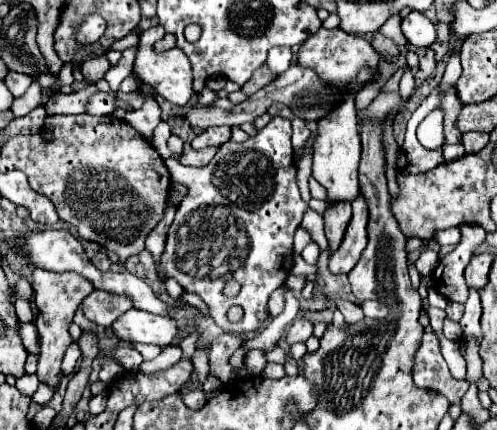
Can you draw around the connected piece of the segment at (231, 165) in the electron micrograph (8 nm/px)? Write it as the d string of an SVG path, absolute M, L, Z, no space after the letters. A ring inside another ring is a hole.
M273 116L273 120L259 130L247 142L225 142L215 154L215 158L201 168L189 168L179 164L175 158L165 160L165 166L173 182L187 186L187 196L181 200L175 212L175 220L169 226L165 248L161 254L161 270L167 278L175 278L185 292L197 292L209 304L211 316L219 328L229 334L247 334L261 328L267 318L267 300L273 290L285 284L293 268L293 232L301 226L303 214L309 208L301 200L297 180L295 180L295 162L293 162L293 144L291 144L291 120ZM227 282L239 282L243 288L237 296L225 296ZM239 304L245 310L245 318L239 324L227 320L227 310Z

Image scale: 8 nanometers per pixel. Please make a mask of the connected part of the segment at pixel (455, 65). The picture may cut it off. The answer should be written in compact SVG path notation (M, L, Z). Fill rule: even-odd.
M455 50L455 56L451 56L447 62L447 70L441 80L441 90L447 90L451 84L455 84L459 76L461 76L461 58L459 58L459 50Z

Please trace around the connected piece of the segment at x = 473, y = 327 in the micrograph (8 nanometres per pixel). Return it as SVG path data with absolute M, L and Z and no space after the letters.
M471 288L469 298L465 302L465 314L459 320L463 334L473 336L475 342L481 342L481 300L479 300L479 290Z

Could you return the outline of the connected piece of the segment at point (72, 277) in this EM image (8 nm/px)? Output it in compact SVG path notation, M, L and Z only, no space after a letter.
M41 268L33 270L33 290L35 290L35 306L37 306L37 330L41 334L41 354L37 362L37 376L41 382L47 382L51 386L59 384L59 370L61 360L65 354L65 348L71 344L71 336L67 332L69 324L73 322L73 314L81 300L94 290L94 286L79 274L57 274L57 272L45 272Z

